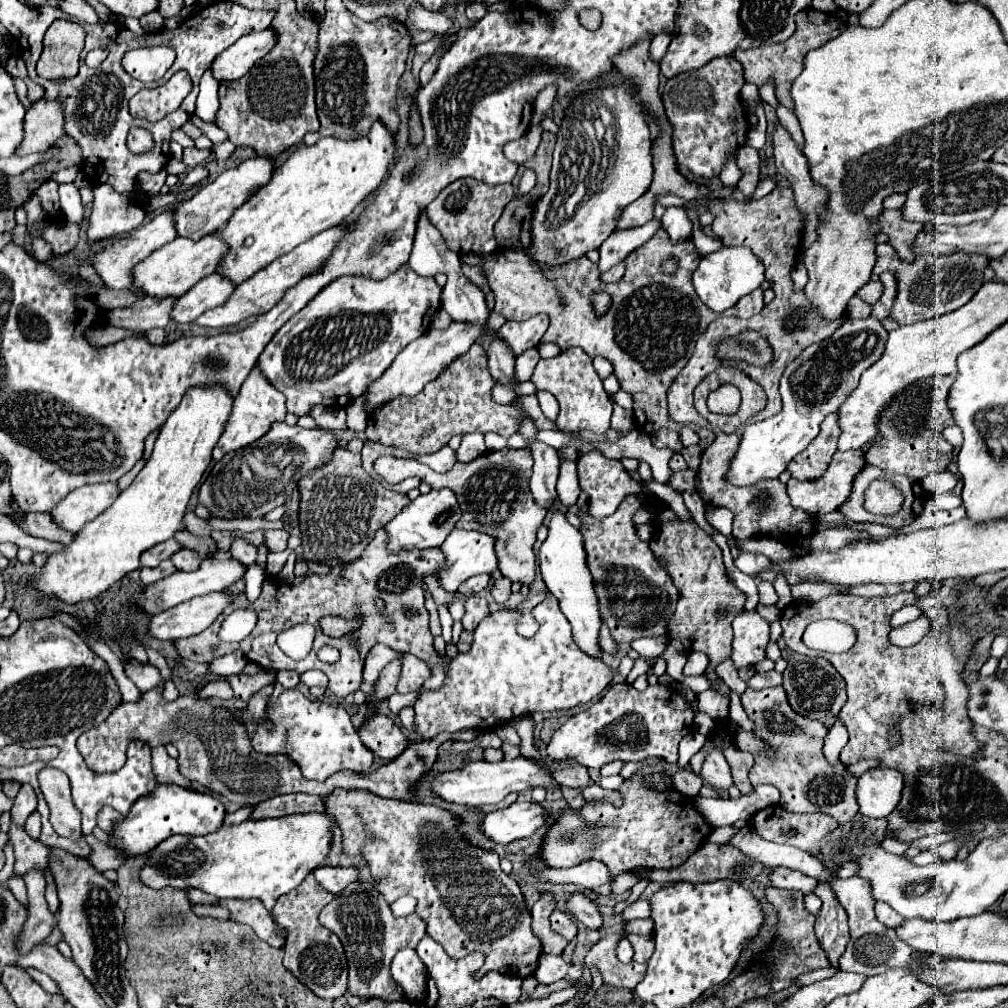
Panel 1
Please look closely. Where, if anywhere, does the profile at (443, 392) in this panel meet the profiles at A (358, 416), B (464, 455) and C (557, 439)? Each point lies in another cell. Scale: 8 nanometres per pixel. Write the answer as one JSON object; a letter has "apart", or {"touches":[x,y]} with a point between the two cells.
{"A":{"touches":[365,423]},"B":{"touches":[474,431]},"C":{"touches":[548,430]}}

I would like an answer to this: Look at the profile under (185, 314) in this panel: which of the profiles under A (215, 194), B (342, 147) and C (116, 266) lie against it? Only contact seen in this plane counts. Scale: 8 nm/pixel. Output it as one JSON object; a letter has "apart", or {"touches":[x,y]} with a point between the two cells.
{"A":"apart","B":{"touches":[225,277]},"C":"apart"}

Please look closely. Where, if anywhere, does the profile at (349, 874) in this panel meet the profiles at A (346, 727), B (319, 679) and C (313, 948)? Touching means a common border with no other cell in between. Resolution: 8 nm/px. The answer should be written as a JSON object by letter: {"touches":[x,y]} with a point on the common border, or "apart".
{"A":"apart","B":"apart","C":{"touches":[321,885]}}

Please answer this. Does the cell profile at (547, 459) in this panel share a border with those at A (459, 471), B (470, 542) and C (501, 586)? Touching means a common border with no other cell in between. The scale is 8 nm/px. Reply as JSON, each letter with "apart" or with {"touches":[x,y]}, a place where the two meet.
{"A":{"touches":[529,482]},"B":"apart","C":"apart"}

